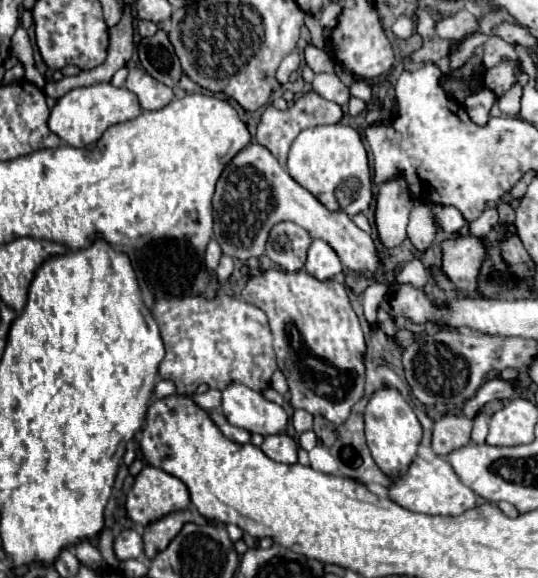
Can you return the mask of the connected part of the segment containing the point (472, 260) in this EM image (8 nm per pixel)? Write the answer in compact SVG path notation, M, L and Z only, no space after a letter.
M465 235L457 239L445 239L443 249L443 271L461 291L477 291L477 275L487 249L479 237Z

